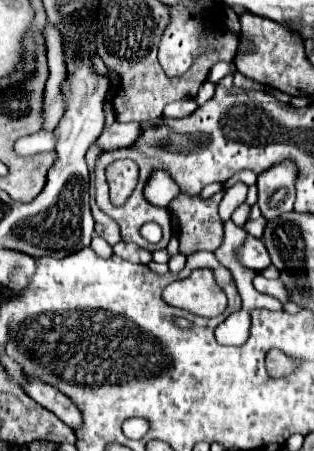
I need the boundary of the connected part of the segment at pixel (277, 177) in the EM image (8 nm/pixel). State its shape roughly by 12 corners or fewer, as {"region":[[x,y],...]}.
{"region":[[297,164],[259,174],[257,204],[267,220],[293,210]]}

